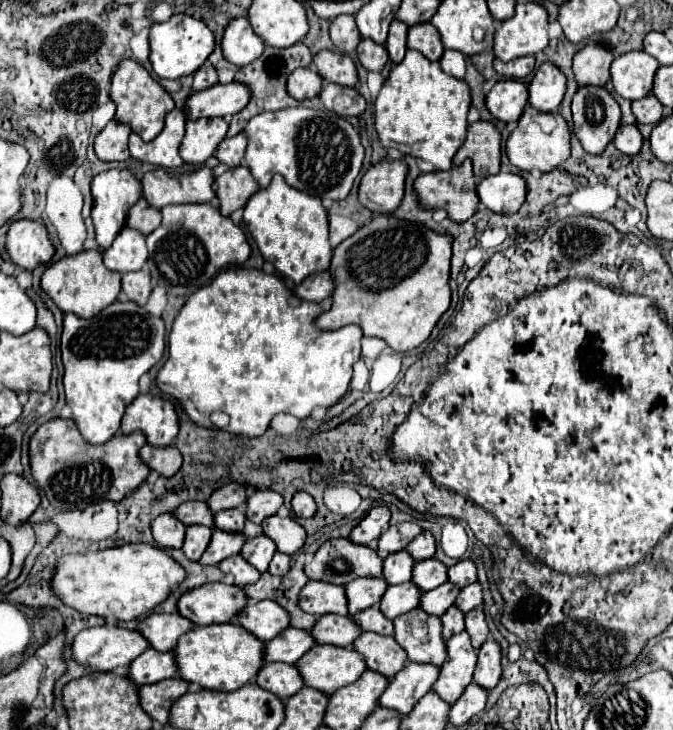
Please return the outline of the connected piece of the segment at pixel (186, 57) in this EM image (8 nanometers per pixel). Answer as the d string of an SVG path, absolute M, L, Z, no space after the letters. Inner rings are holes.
M173 14L167 22L155 22L149 28L149 62L153 66L153 72L159 78L171 78L177 80L181 76L193 74L213 52L215 48L215 36L207 28L203 20L195 20L187 14Z

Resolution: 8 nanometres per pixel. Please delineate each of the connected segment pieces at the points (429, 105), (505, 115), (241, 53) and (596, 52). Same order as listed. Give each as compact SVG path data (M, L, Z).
M407 50L403 62L393 66L383 88L375 98L375 130L385 148L397 148L407 156L431 162L437 170L449 170L451 160L467 134L467 110L469 110L469 86L445 74L439 62L423 58L417 50Z
M501 80L489 90L485 104L487 104L487 110L497 120L515 122L521 116L527 98L529 98L527 84L519 80Z
M233 18L229 26L225 28L221 50L225 60L229 60L235 66L247 66L255 62L263 54L263 40L257 38L247 18Z
M589 42L573 58L573 74L579 86L605 86L609 80L609 64L613 54L609 48Z

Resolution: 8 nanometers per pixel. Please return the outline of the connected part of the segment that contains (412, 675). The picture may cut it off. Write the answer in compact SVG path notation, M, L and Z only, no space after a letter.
M407 662L405 668L399 674L395 674L389 688L381 694L379 706L395 708L399 710L399 714L409 714L437 682L439 672L441 668L435 664Z

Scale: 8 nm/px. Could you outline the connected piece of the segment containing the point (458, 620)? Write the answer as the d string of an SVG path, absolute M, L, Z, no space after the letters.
M451 606L441 618L443 618L443 638L449 640L453 634L465 630L465 612L461 612L457 606Z

